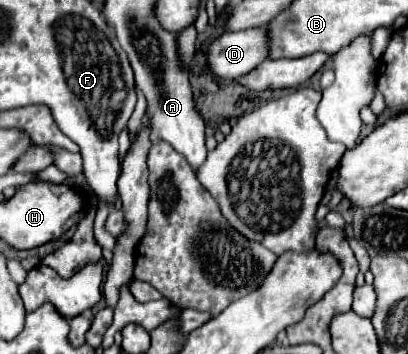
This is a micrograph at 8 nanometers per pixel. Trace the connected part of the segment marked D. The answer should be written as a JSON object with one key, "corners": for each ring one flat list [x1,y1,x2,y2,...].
{"corners":[[267,28,227,32,209,48,209,66,221,78,241,78,269,56]]}

